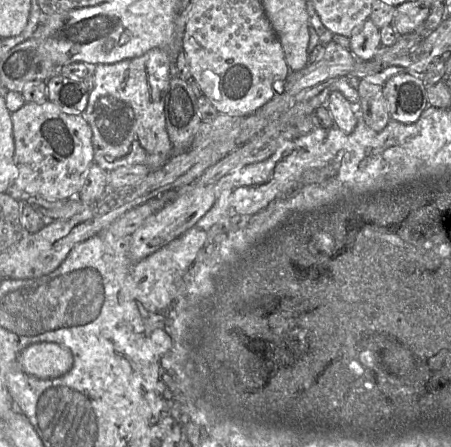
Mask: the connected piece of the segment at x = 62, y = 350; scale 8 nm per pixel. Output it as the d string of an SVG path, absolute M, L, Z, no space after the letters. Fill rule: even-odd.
M39 342L27 346L19 356L21 368L40 379L57 378L73 366L71 351L57 343Z

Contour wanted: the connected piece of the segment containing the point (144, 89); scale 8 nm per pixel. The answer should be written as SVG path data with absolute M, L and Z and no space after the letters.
M154 48L145 54L113 64L92 66L94 86L89 92L88 104L83 113L92 130L94 162L110 172L121 166L142 164L156 170L173 155L164 114L165 97L169 90L170 55L167 49Z

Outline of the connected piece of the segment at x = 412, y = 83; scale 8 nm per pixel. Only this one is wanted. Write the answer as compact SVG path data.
M398 73L383 85L383 94L390 118L413 124L429 106L426 85L421 76Z

